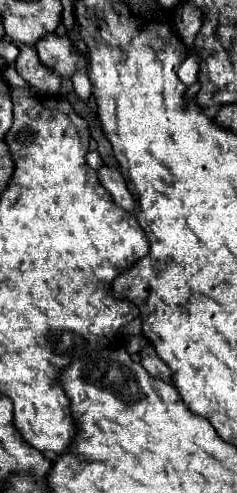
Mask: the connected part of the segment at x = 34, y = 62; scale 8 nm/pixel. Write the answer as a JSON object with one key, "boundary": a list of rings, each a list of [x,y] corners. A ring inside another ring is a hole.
{"boundary":[[[21,46],[19,48],[19,58],[17,58],[17,72],[35,88],[39,94],[57,94],[61,88],[61,78],[57,72],[51,72],[45,64],[41,64],[37,52],[31,46]]]}

